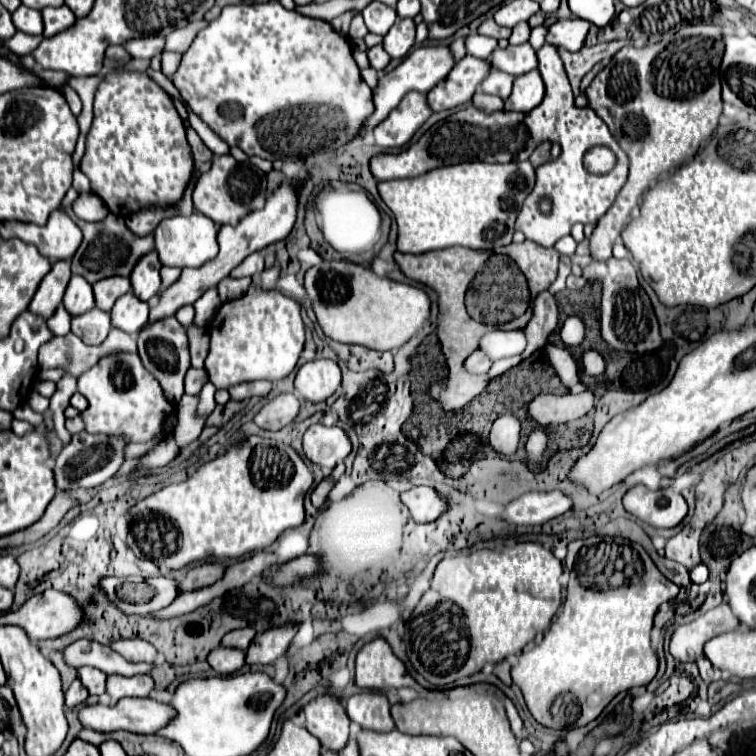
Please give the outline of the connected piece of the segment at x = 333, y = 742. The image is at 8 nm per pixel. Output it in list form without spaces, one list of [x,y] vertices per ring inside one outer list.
[[[320,695],[306,705],[304,713],[306,713],[306,729],[314,737],[318,737],[322,749],[340,751],[348,743],[350,719],[340,699]]]

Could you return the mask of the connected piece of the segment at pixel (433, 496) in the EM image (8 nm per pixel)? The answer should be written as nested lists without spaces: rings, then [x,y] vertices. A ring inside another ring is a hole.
[[[414,487],[410,491],[400,493],[400,501],[408,507],[412,519],[416,523],[434,521],[448,505],[442,501],[440,493],[432,487]]]

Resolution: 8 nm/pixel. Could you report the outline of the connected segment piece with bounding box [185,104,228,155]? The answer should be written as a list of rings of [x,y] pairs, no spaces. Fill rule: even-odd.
[[[185,104],[186,111],[188,111],[188,123],[190,127],[196,129],[196,133],[200,135],[200,139],[206,143],[206,147],[214,153],[214,155],[224,155],[228,153],[228,145],[226,141],[222,141],[210,127],[206,127],[206,123],[202,119],[198,119],[198,115],[194,115],[191,109]]]

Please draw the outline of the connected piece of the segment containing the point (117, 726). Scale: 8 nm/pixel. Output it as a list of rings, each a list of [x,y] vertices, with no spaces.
[[[124,697],[114,707],[102,705],[102,703],[86,705],[78,713],[82,725],[88,727],[88,729],[94,729],[94,731],[110,733],[110,731],[120,731],[122,729],[122,731],[144,733],[144,735],[156,733],[158,729],[166,727],[174,719],[174,715],[176,715],[176,711],[174,711],[174,707],[170,703],[162,703],[162,701],[156,701],[156,699],[150,699],[150,697]]]

